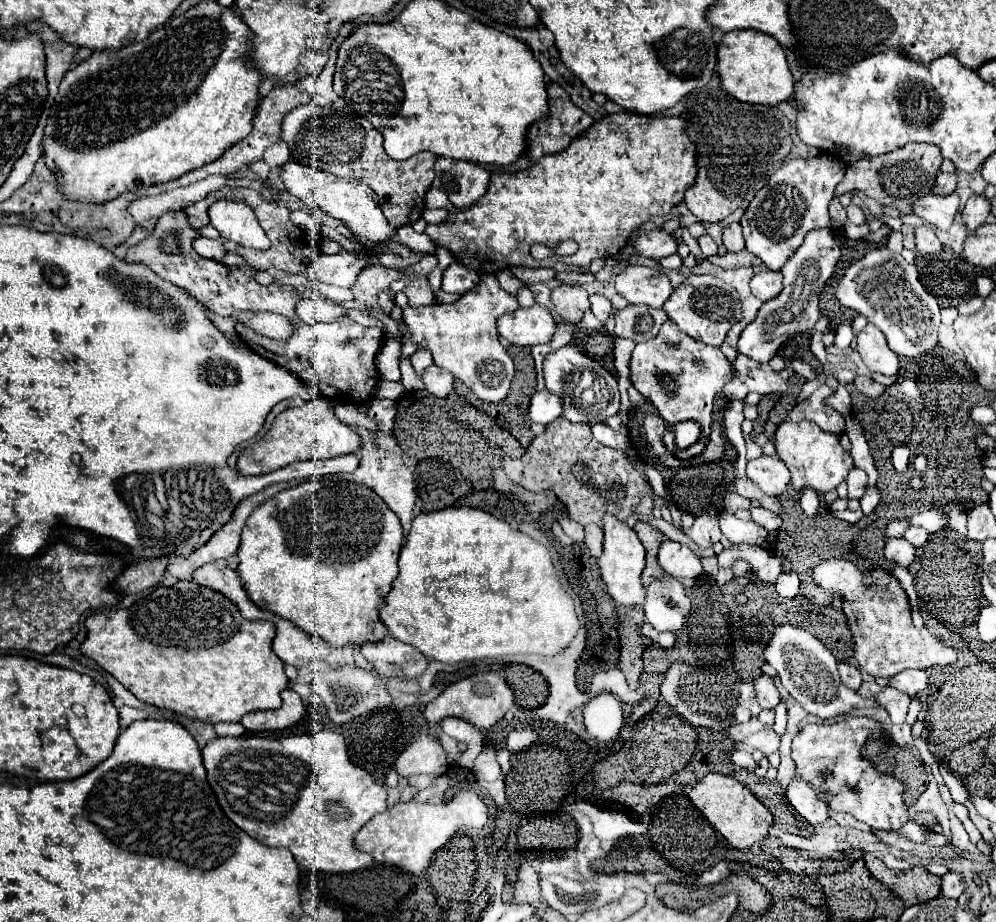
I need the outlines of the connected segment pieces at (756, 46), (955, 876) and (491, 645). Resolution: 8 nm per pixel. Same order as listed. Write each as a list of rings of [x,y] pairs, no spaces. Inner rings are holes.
[[[734,30],[724,36],[718,48],[718,74],[722,76],[722,88],[748,104],[778,106],[788,102],[794,92],[794,78],[784,48],[772,36],[756,30]]]
[[[948,872],[942,876],[942,896],[944,898],[958,898],[966,888],[964,876],[958,872]]]
[[[460,506],[416,516],[398,568],[400,574],[386,596],[382,622],[396,640],[418,648],[430,660],[456,664],[489,659],[497,663],[498,658],[508,656],[556,656],[580,630],[574,600],[562,588],[548,548],[484,510]]]

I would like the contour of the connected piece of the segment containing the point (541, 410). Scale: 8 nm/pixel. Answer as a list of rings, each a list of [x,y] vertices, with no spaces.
[[[542,390],[542,392],[536,392],[532,396],[528,416],[530,416],[532,422],[550,424],[550,422],[554,422],[562,414],[562,410],[564,410],[562,408],[562,398],[558,394]]]

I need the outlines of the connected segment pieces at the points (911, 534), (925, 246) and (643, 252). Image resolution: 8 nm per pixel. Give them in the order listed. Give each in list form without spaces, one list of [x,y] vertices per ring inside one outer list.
[[[912,526],[912,528],[908,528],[906,530],[906,534],[904,534],[904,538],[912,544],[912,546],[922,546],[926,540],[928,540],[928,536],[930,536],[930,532],[926,530],[926,528],[920,528],[920,526]]]
[[[926,226],[916,228],[916,246],[918,246],[920,254],[932,254],[932,252],[938,252],[942,248],[938,236]]]
[[[654,230],[654,232],[642,234],[642,236],[634,242],[634,248],[638,250],[640,256],[658,260],[658,258],[664,258],[664,256],[676,254],[678,242],[676,242],[674,236],[670,236],[670,234],[666,234],[666,232],[660,232],[660,230]]]

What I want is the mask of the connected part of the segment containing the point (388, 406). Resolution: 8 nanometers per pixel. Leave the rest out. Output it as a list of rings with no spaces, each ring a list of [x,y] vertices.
[[[374,398],[374,402],[370,402],[370,410],[368,416],[374,418],[380,426],[380,432],[392,432],[390,420],[396,414],[396,402],[394,400],[378,400]]]

